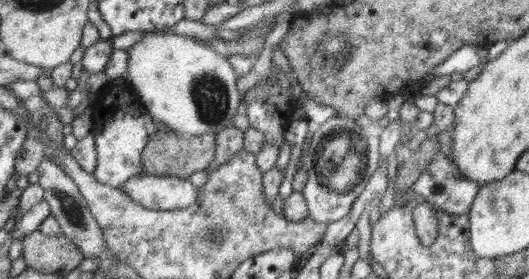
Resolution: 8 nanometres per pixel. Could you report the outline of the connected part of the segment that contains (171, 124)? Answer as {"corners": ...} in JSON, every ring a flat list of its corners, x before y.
{"corners":[[160,31,146,33,128,51,129,65,123,77,134,88,143,107,156,121,165,123,167,129,187,136,206,133,216,137,217,132,232,126,232,117,241,105,243,95,237,89,236,76,227,58,195,38]]}

